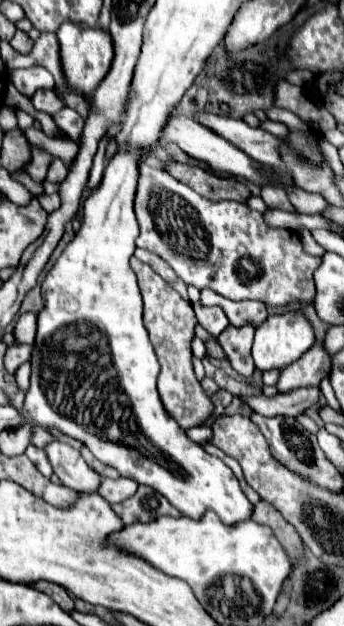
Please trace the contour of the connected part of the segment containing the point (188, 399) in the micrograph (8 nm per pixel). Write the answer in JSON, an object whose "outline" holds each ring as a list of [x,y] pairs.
{"outline":[[[130,258],[130,268],[134,270],[138,282],[140,282],[140,292],[144,298],[144,326],[150,334],[150,342],[156,350],[156,356],[160,360],[160,376],[158,376],[158,392],[164,402],[164,408],[176,422],[188,430],[194,426],[202,426],[214,412],[212,400],[204,394],[200,382],[196,380],[192,372],[192,348],[190,342],[194,338],[194,326],[196,326],[196,316],[192,312],[192,304],[180,298],[180,294],[166,284],[152,268],[142,264],[136,258]]]}

